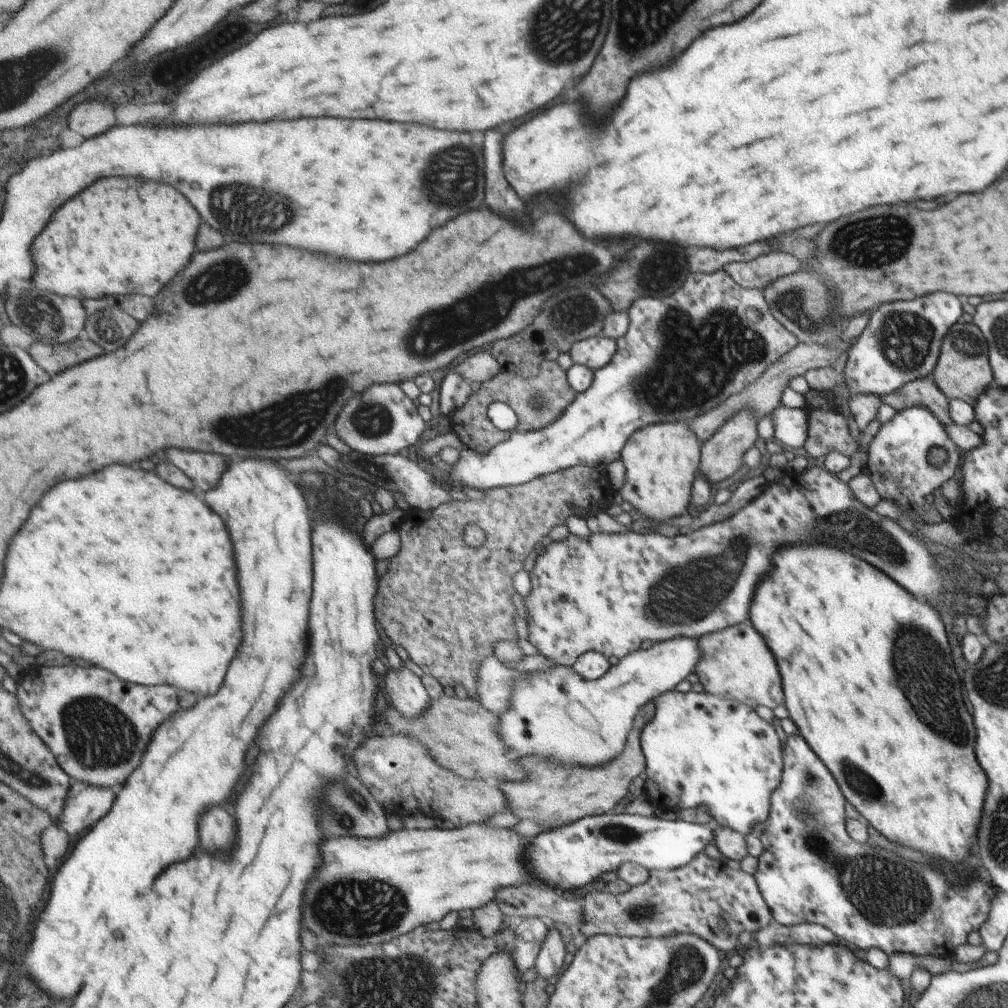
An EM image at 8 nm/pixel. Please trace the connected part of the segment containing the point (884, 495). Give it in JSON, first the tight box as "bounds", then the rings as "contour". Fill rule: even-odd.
{"bounds":[865,405,963,524],"contour":[[[914,405],[900,409],[897,413],[884,425],[879,428],[878,433],[872,440],[868,448],[868,459],[865,464],[865,472],[875,485],[875,489],[879,493],[879,498],[883,501],[891,500],[890,504],[894,504],[896,508],[900,508],[903,521],[906,523],[918,522],[922,524],[936,524],[942,522],[940,512],[934,508],[934,503],[930,504],[930,508],[924,508],[924,494],[930,494],[936,486],[943,485],[946,480],[954,478],[954,474],[962,472],[963,454],[946,432],[945,425],[941,424],[930,410],[922,405]],[[932,446],[941,446],[948,452],[948,459],[940,467],[933,466],[928,461],[928,450]]]}

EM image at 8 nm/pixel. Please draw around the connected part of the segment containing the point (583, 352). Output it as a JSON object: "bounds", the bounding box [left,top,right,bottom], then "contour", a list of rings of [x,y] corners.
{"bounds":[569,336,618,371],"contour":[[[594,336],[571,345],[569,354],[574,365],[584,365],[598,371],[606,367],[615,356],[618,345],[608,337]]]}

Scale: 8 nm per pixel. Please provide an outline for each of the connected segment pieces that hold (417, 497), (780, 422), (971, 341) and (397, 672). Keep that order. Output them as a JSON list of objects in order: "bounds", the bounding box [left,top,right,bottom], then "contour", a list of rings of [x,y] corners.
[{"bounds":[372,452,452,511],"contour":[[[400,452],[396,455],[378,455],[372,458],[372,462],[385,471],[386,478],[394,480],[394,488],[400,488],[411,508],[429,511],[448,502],[452,496],[436,485],[434,478],[415,464],[415,461]]]},{"bounds":[772,404,808,450],"contour":[[[781,404],[772,414],[775,424],[774,439],[787,450],[802,448],[808,430],[808,416],[804,409],[791,409]]]},{"bounds":[931,322,995,406],"contour":[[[962,322],[953,329],[952,334],[948,332],[943,338],[939,360],[931,376],[949,399],[962,399],[974,406],[979,396],[988,388],[988,384],[995,379],[995,376],[992,376],[994,369],[988,364],[990,346],[986,346],[984,339],[982,332],[978,332],[978,327],[973,322]]]},{"bounds":[383,667,428,719],"contour":[[[390,667],[383,676],[383,690],[392,700],[392,704],[409,719],[417,717],[428,704],[426,688],[410,668]]]}]

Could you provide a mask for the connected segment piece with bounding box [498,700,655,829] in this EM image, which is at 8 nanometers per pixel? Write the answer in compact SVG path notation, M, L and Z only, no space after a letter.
M650 700L638 710L633 722L633 730L627 736L623 752L603 767L586 769L585 767L562 767L555 763L548 766L542 760L538 762L534 756L520 758L519 764L527 775L522 780L504 781L498 785L503 790L510 810L520 820L530 818L552 829L587 816L610 813L610 810L616 806L616 802L620 802L628 794L630 782L645 771L646 760L640 744L640 735L654 715L655 704Z

